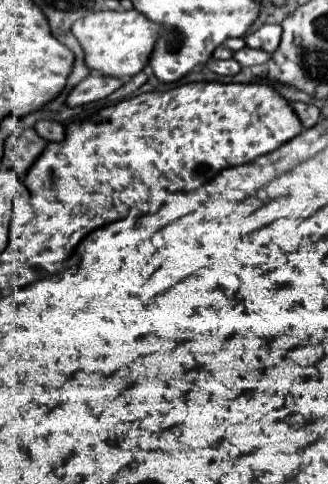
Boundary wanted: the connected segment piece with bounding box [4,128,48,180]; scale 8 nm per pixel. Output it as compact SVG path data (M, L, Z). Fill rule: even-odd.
M26 128L20 134L8 136L6 150L4 150L4 166L12 168L16 176L22 180L26 176L26 170L42 154L46 144L48 142L42 140L32 128Z

